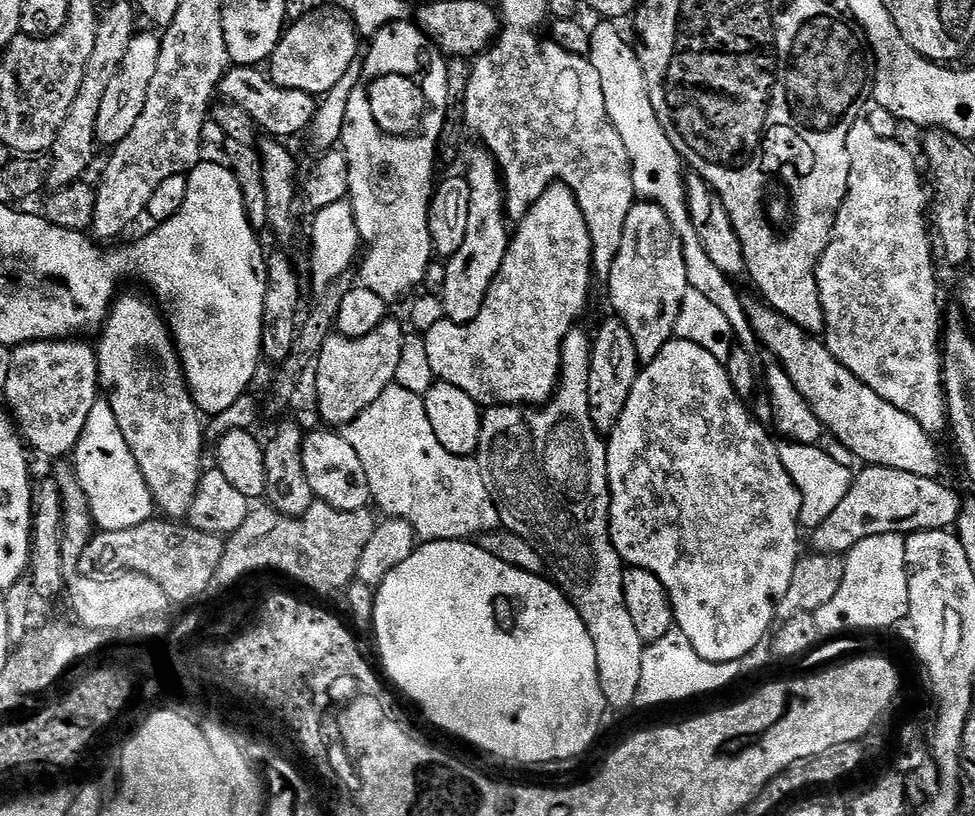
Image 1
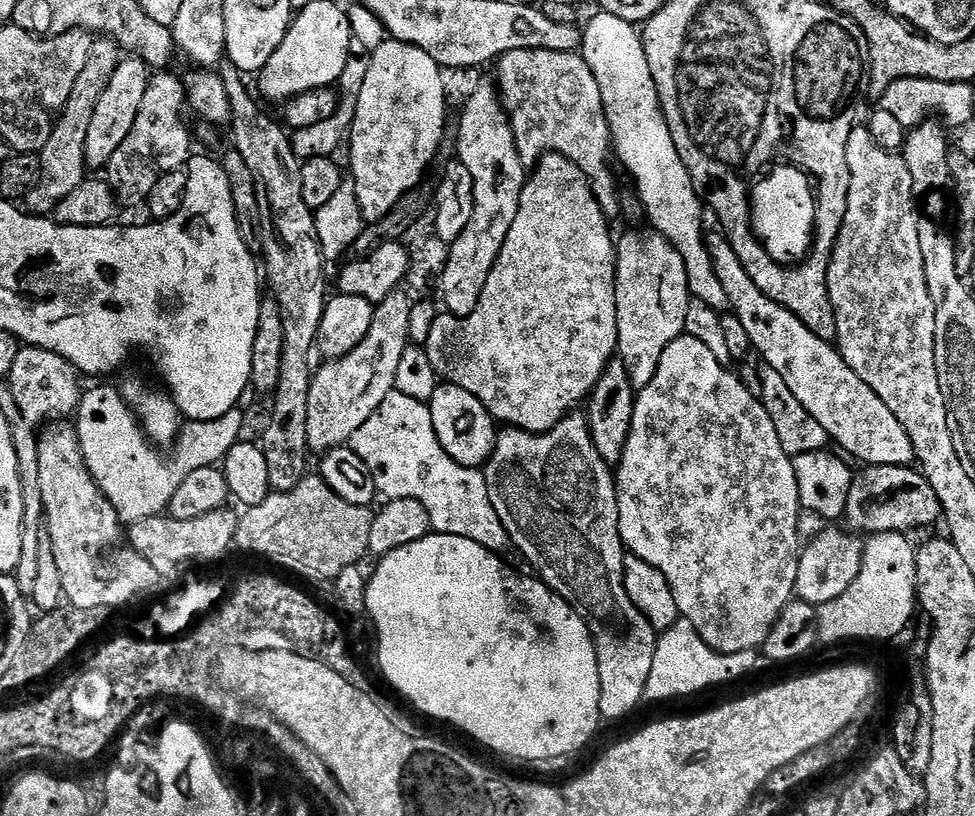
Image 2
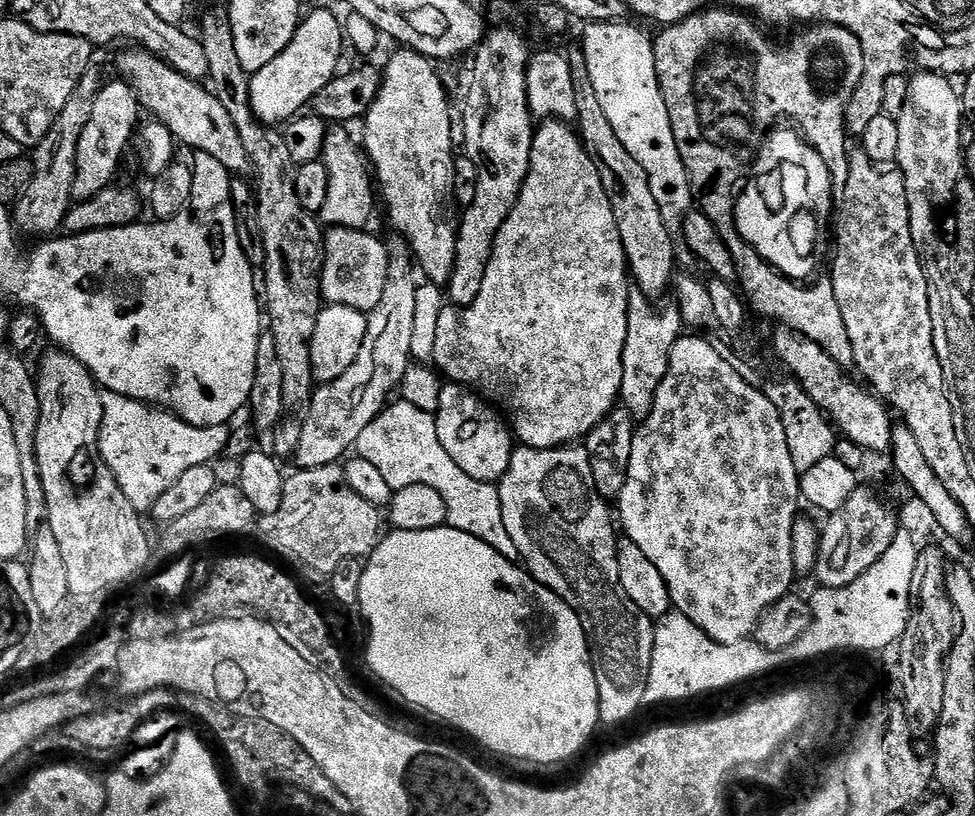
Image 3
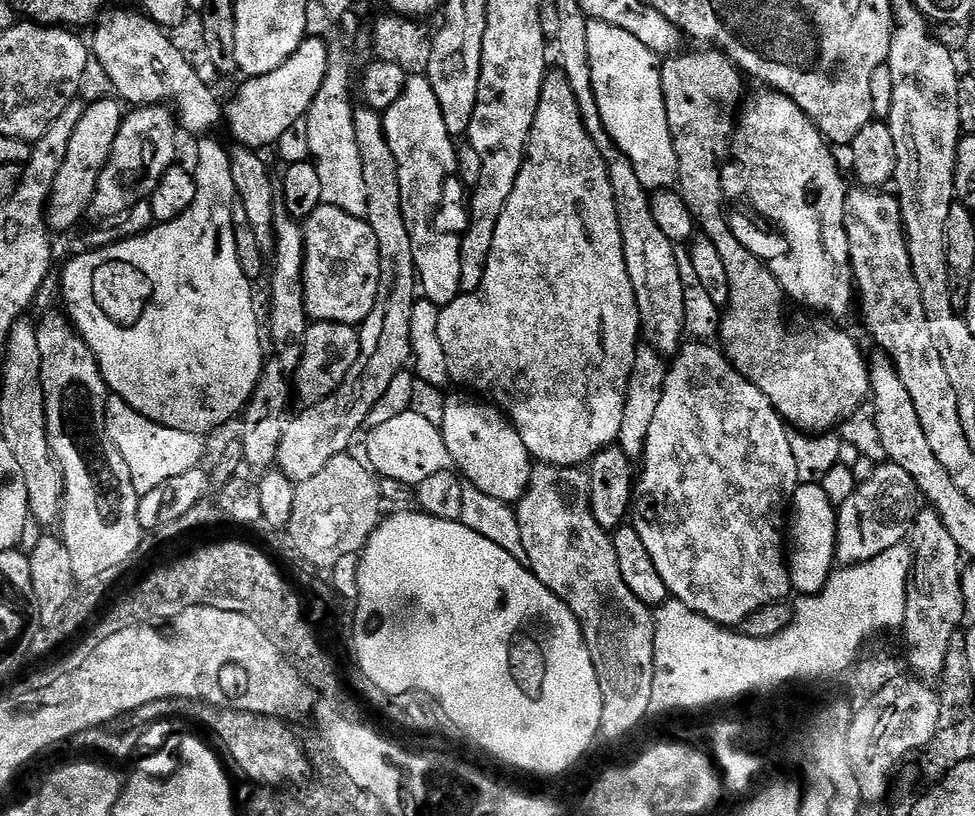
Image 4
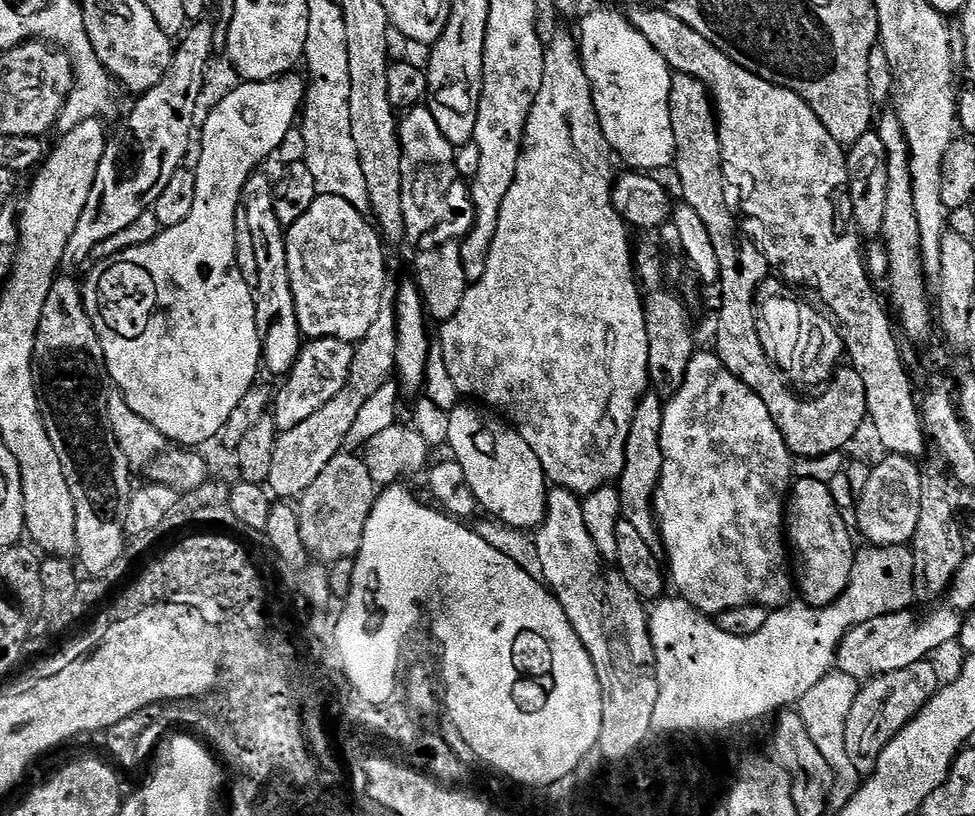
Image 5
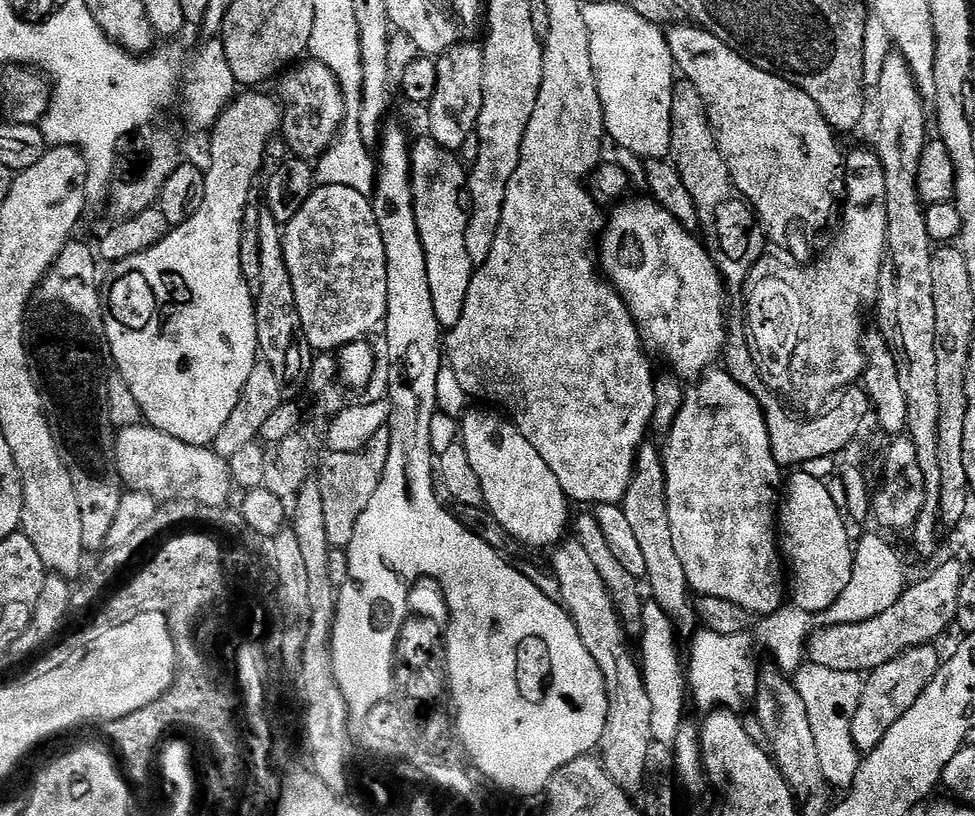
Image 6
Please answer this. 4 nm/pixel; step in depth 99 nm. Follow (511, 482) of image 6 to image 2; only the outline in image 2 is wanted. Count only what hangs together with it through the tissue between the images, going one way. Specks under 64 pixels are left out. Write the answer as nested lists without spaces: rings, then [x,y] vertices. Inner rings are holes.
[[[441,383],[434,390],[431,400],[427,401],[429,410],[434,418],[434,434],[438,434],[438,442],[442,442],[442,450],[467,468],[483,469],[496,449],[496,437],[498,435],[497,421],[478,402],[470,390],[466,390],[457,384]]]

